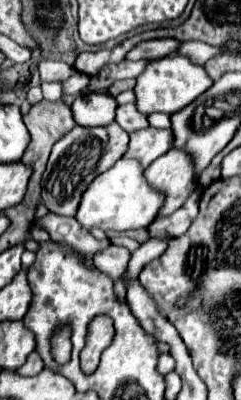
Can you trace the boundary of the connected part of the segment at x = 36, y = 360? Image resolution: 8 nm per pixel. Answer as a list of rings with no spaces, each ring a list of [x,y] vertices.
[[[31,352],[31,354],[29,354],[29,360],[27,360],[17,372],[19,372],[21,376],[33,376],[33,374],[39,374],[43,368],[45,368],[45,364],[43,364],[41,356],[39,356],[37,352]]]

